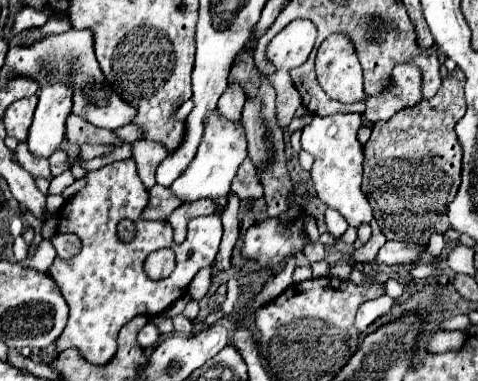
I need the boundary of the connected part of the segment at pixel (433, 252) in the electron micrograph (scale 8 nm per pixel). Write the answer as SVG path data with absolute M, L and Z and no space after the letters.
M433 233L429 239L426 253L433 257L438 257L445 245L444 236L440 233Z

